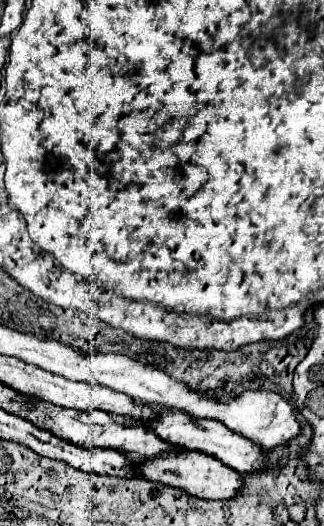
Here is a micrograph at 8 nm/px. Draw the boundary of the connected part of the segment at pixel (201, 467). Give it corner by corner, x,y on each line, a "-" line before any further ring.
179,451
175,455
145,461
145,463
141,463
141,467
137,467
137,471
145,479
159,481
159,483
165,483
171,487
179,487
179,489
183,489
189,495
199,497
199,499
233,499
239,493
241,479
243,479
241,473
237,473
235,469
223,465
215,457
199,453
199,451

